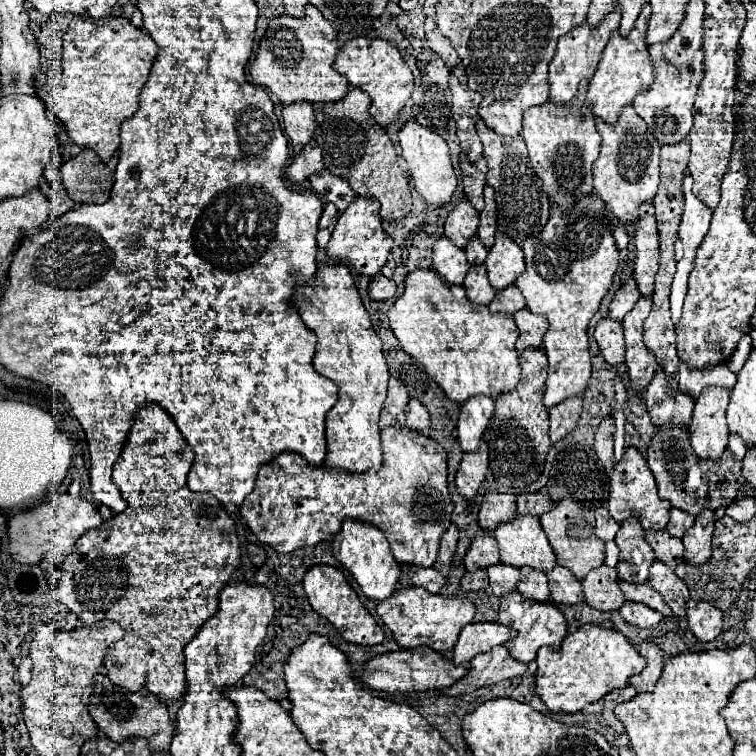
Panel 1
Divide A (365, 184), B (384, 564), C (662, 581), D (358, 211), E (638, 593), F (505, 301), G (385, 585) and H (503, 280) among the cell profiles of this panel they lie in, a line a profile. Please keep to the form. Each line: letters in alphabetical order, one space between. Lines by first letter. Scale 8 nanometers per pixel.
A
B G
C
D
E
F
H

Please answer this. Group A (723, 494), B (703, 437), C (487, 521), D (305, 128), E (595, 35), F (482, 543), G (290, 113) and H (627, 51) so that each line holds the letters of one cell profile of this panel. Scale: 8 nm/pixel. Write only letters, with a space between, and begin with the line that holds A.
A
B
C
D G
E
F
H

